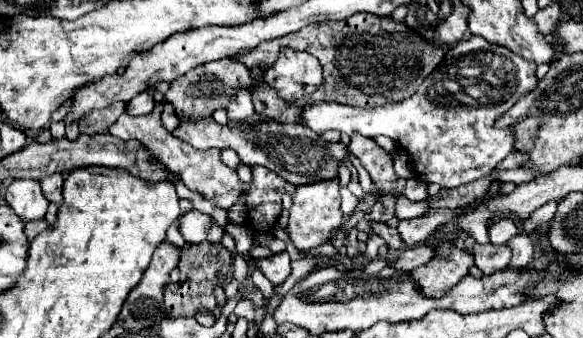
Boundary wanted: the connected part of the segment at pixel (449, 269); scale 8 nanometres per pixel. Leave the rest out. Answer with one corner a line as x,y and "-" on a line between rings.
440,240
436,246
438,256
434,256
422,268
410,270
412,280
428,298
442,298
452,286
456,286
456,282
468,274
468,268
474,264
470,252
452,246
448,240

